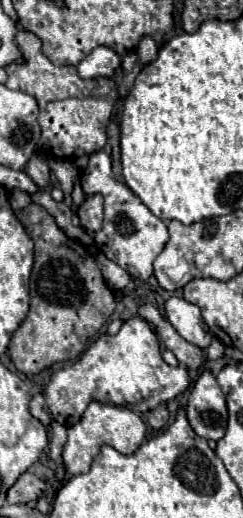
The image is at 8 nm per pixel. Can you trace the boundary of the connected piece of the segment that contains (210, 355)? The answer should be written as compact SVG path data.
M213 338L210 346L206 349L207 361L215 360L222 357L225 353L226 346L218 338Z

